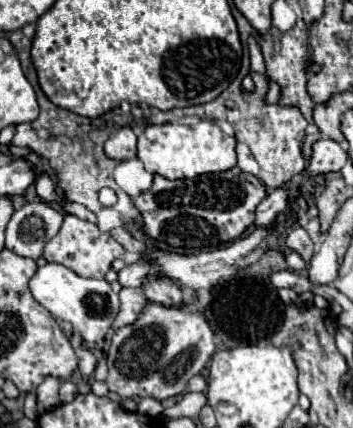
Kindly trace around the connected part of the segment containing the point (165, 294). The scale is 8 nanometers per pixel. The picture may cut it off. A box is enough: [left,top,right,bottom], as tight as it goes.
[145,278,185,306]

